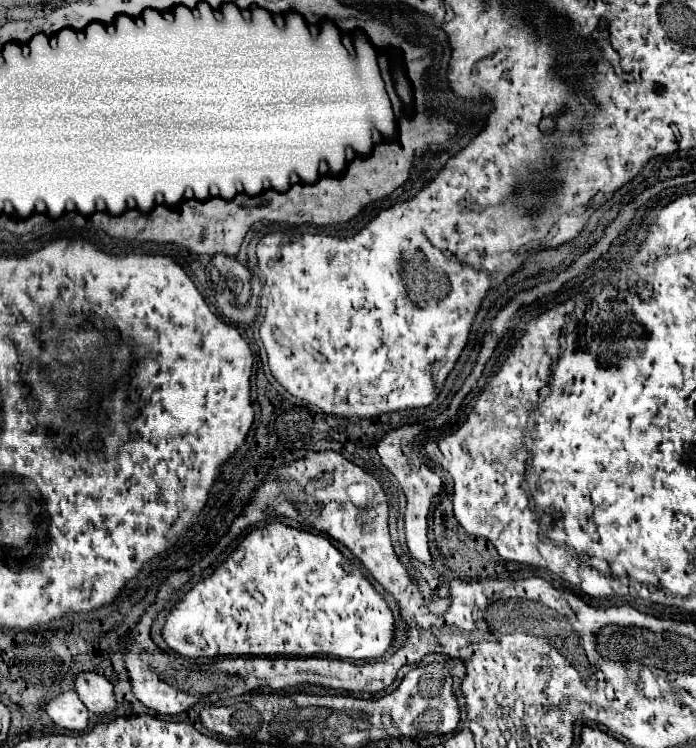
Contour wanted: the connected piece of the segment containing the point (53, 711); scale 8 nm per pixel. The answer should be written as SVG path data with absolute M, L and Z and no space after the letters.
M73 690L63 692L51 702L47 702L45 710L53 718L53 722L65 730L81 732L89 724L89 710L85 710L85 704L81 704Z

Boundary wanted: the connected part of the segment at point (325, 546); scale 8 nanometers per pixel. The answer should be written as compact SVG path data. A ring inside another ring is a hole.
M271 522L267 526L251 530L243 540L237 544L237 548L229 554L225 562L217 566L217 570L197 582L185 596L179 600L167 614L165 626L163 626L163 640L167 646L185 656L185 658L223 658L223 656L331 656L331 658L343 658L343 660L371 660L371 658L381 658L393 644L395 638L395 628L397 620L387 604L387 600L375 590L375 586L369 582L369 578L349 560L345 558L323 534L313 534L309 530L301 528L291 528L281 522Z

